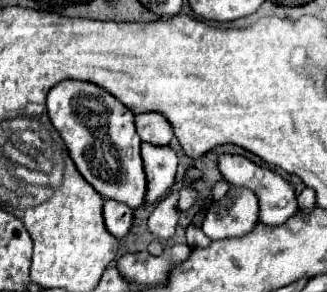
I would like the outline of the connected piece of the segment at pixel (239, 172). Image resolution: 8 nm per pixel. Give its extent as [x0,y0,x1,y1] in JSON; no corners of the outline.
[216,153,298,227]

